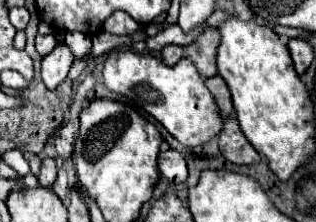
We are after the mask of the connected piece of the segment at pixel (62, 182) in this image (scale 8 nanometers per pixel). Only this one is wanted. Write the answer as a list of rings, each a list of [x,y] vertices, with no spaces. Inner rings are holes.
[[[57,157],[55,161],[57,161],[58,175],[51,190],[61,199],[61,201],[64,201],[69,190],[68,177],[65,169],[63,169],[63,161],[61,161],[61,157]]]

